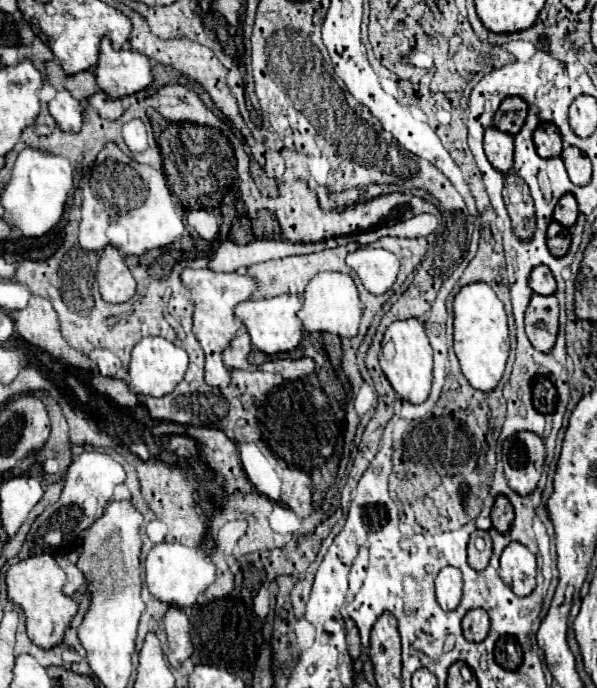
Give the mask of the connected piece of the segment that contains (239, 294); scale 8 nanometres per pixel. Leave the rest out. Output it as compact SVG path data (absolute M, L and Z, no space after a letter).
M184 268L180 278L186 284L186 288L190 290L190 300L194 304L192 332L198 338L198 342L204 350L204 356L206 356L204 378L210 386L224 388L224 386L230 384L230 372L222 364L222 350L232 340L234 332L238 332L242 328L242 322L234 316L234 306L252 296L254 280L250 280L250 276L240 274L240 272L214 272L214 270L208 270L208 268L204 268L204 270Z

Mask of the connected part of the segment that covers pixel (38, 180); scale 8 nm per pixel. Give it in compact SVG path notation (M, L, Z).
M26 148L18 154L12 178L2 190L2 206L6 210L6 218L24 236L42 236L62 218L64 204L72 188L74 188L74 166L68 158Z

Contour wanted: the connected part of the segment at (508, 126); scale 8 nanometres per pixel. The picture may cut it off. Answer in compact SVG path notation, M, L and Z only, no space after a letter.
M510 96L498 106L494 114L494 126L514 136L524 126L526 116L528 116L528 104L520 96Z

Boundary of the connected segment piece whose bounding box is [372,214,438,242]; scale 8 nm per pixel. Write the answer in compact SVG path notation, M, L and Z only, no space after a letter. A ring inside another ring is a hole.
M420 214L410 220L404 220L394 226L384 226L372 232L372 242L384 236L396 236L396 238L424 238L430 236L438 226L438 220L432 214Z

